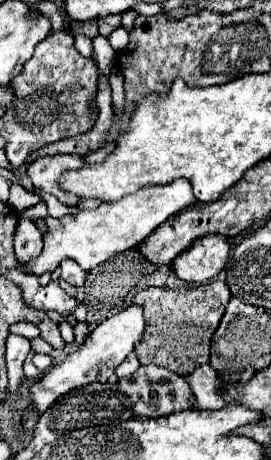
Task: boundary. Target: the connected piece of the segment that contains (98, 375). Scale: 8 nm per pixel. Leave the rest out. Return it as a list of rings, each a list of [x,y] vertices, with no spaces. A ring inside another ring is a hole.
[[[131,304],[129,308],[117,312],[115,316],[111,316],[107,320],[103,320],[87,336],[87,340],[85,340],[85,344],[81,348],[77,348],[73,354],[69,354],[63,364],[57,364],[49,372],[45,372],[43,378],[31,386],[31,398],[35,402],[35,408],[39,412],[45,412],[59,396],[63,396],[65,392],[71,392],[73,388],[81,388],[81,386],[91,384],[91,382],[109,382],[109,380],[115,380],[115,374],[113,374],[115,368],[141,342],[143,332],[145,332],[143,310],[137,304]]]

